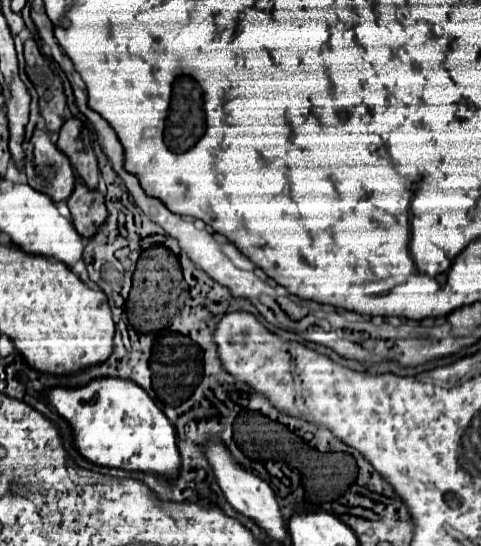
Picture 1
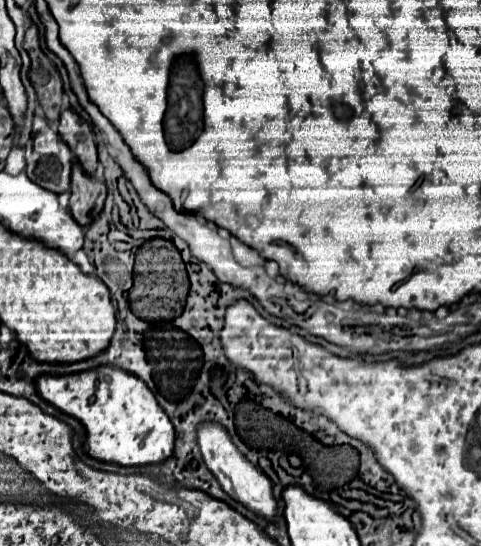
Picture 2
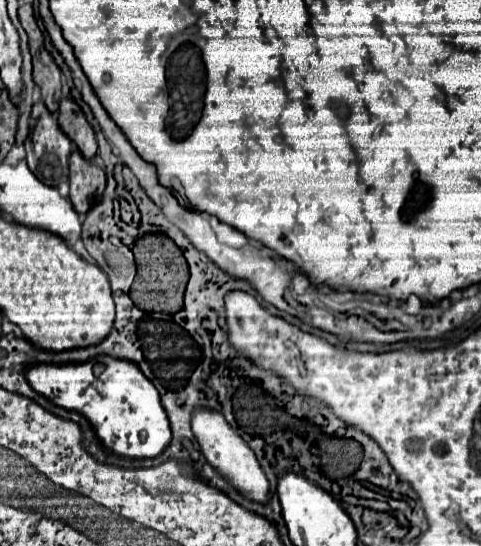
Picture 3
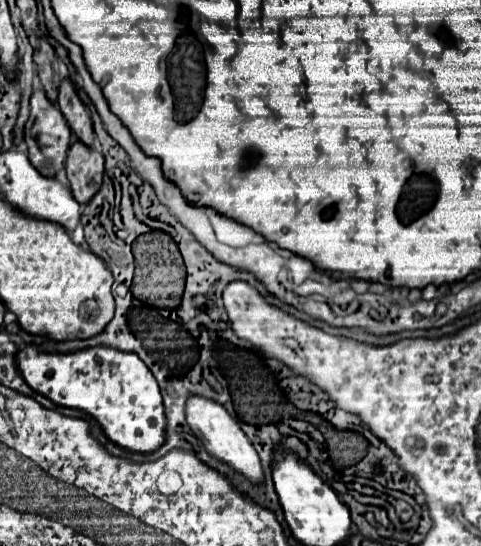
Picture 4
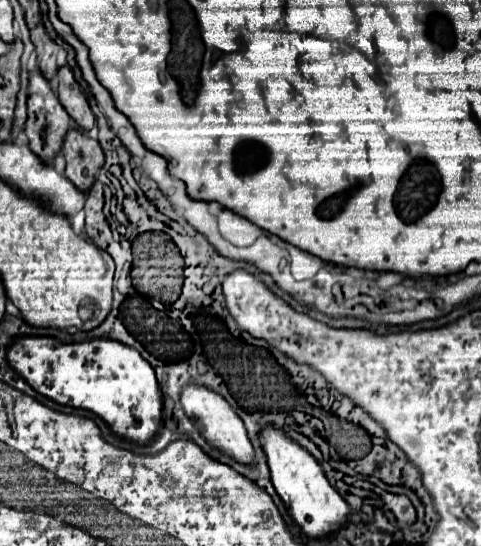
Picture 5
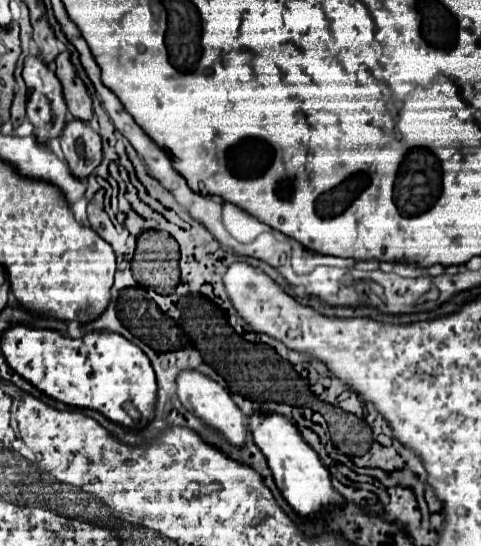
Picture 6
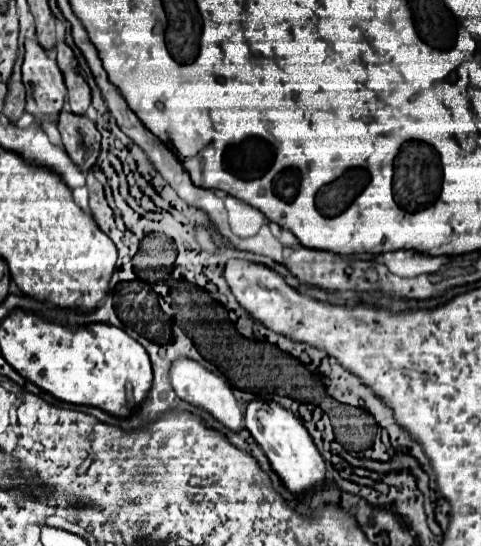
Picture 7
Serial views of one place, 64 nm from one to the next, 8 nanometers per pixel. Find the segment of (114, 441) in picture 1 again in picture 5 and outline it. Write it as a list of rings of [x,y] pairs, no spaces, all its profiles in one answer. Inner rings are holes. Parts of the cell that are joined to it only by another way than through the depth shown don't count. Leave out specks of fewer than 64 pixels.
[[[18,336],[8,346],[8,364],[42,396],[48,396],[50,400],[72,406],[72,408],[84,408],[94,414],[98,414],[102,420],[106,420],[110,426],[114,426],[114,434],[134,440],[138,444],[146,444],[152,440],[152,436],[158,432],[158,424],[162,420],[162,398],[156,384],[156,374],[152,366],[142,358],[142,354],[136,348],[130,348],[118,340],[112,338],[92,338],[84,342],[72,342],[64,344],[50,336]]]

